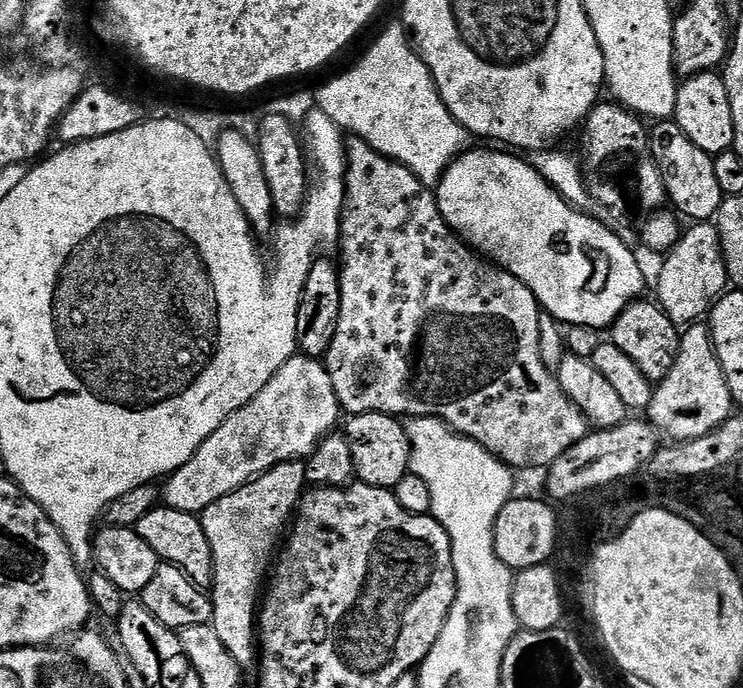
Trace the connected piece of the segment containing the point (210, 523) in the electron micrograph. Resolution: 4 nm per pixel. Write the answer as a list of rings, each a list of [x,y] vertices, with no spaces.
[[[303,459],[275,465],[271,471],[214,502],[200,516],[214,558],[211,625],[241,666],[248,666],[258,656],[258,605],[278,545],[306,491],[304,466]]]

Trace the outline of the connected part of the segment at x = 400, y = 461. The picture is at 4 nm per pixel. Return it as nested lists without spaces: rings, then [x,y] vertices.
[[[367,412],[351,417],[347,422],[349,424],[346,435],[359,483],[395,490],[398,482],[402,482],[402,478],[409,475],[412,466],[412,447],[407,427],[397,417],[381,412]]]

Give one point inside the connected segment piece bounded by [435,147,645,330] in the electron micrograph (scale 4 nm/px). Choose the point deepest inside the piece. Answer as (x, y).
(578, 270)

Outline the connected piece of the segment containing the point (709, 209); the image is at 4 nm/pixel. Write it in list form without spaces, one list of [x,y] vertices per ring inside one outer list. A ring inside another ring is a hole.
[[[661,120],[651,127],[648,132],[648,146],[655,164],[660,168],[667,203],[673,204],[671,207],[681,217],[689,216],[689,221],[711,221],[726,199],[722,190],[718,190],[712,157],[707,152],[698,150],[698,146],[694,146],[694,142],[690,142],[690,138],[686,138],[686,134],[682,134],[682,130],[672,120]]]

